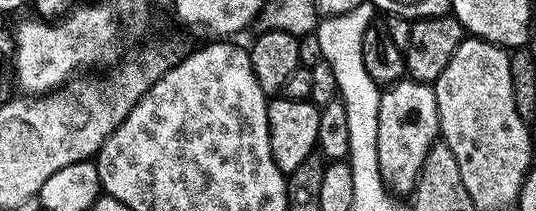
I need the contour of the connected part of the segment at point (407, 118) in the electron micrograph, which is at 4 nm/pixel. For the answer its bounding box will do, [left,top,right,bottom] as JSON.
[378,77,438,189]

